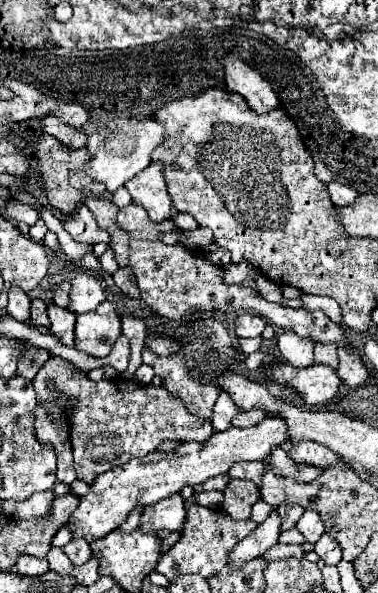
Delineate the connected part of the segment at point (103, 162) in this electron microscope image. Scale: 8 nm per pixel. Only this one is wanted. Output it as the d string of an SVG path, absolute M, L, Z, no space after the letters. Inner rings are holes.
M149 117L147 119L115 119L87 139L85 149L89 151L91 159L85 163L85 173L95 181L101 181L107 187L107 191L113 193L151 163L149 155L161 143L163 143L163 127L157 121Z

